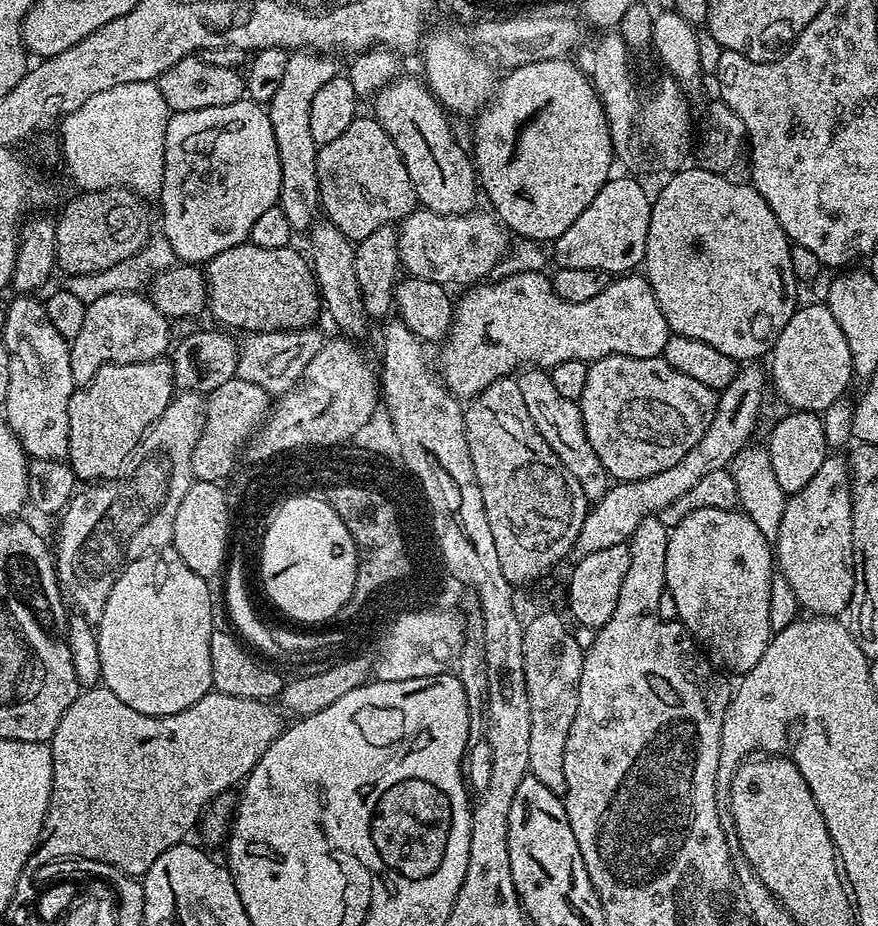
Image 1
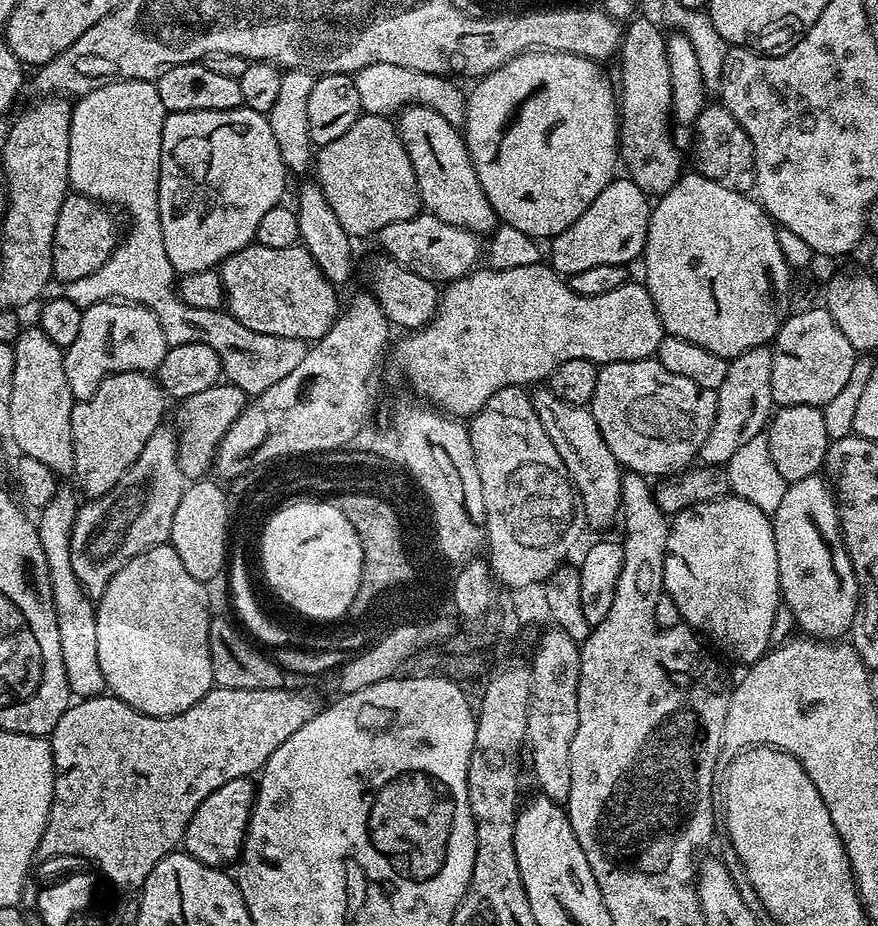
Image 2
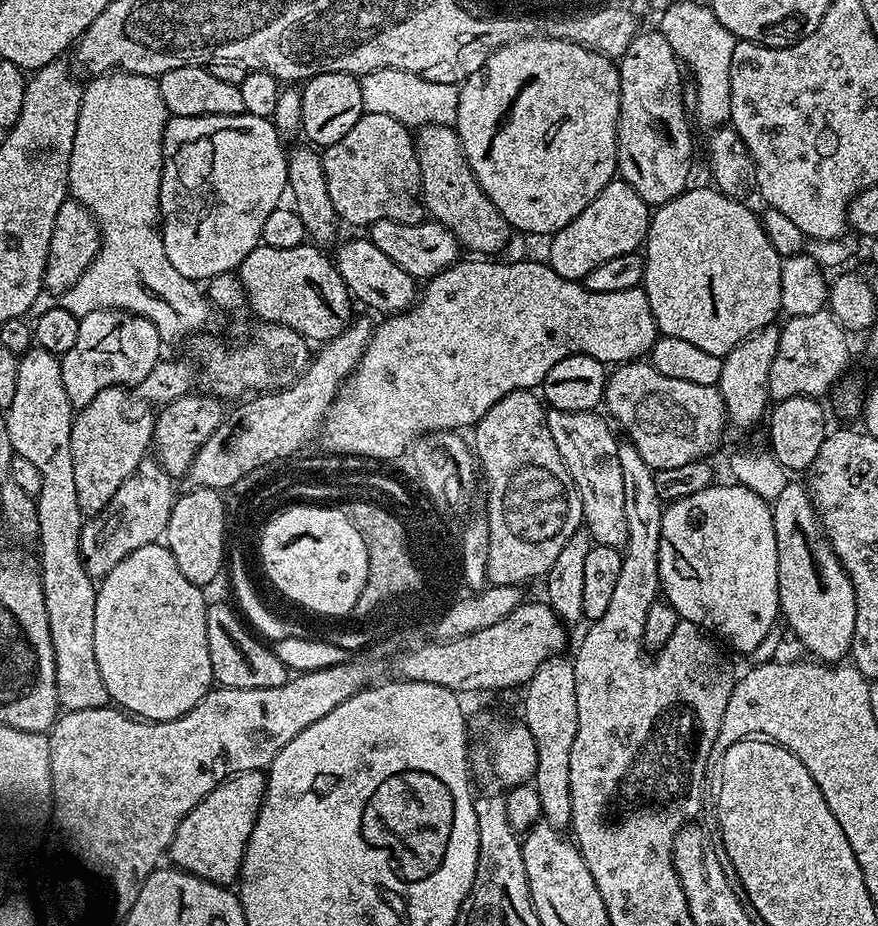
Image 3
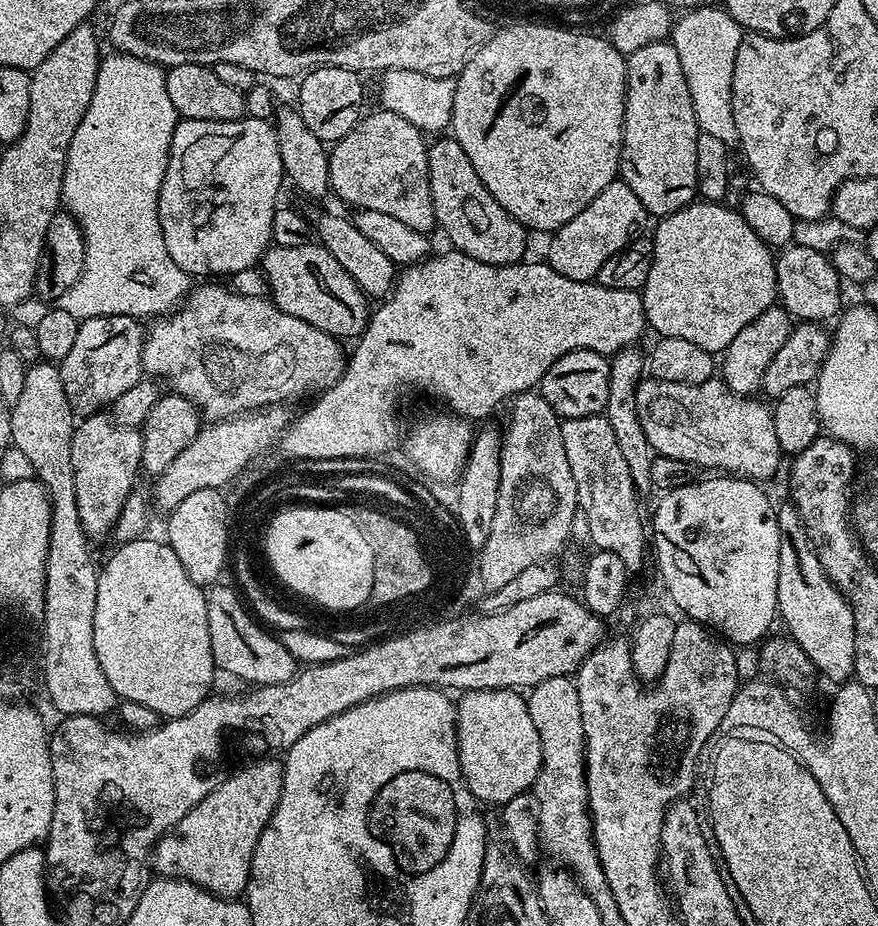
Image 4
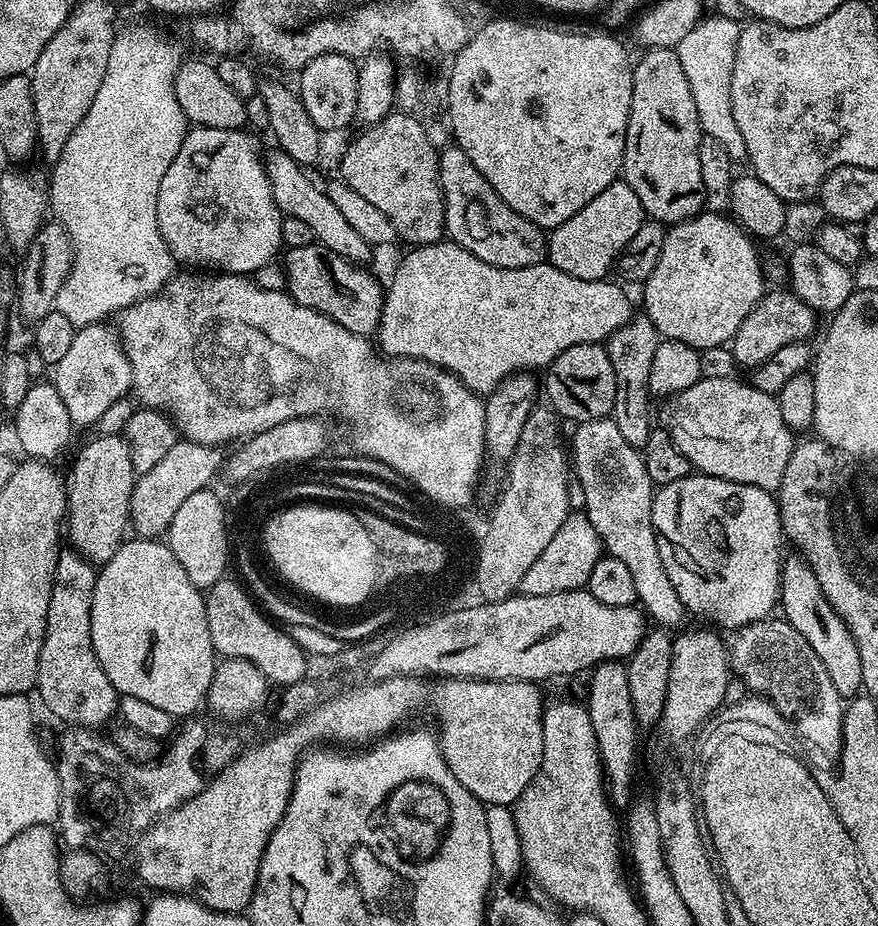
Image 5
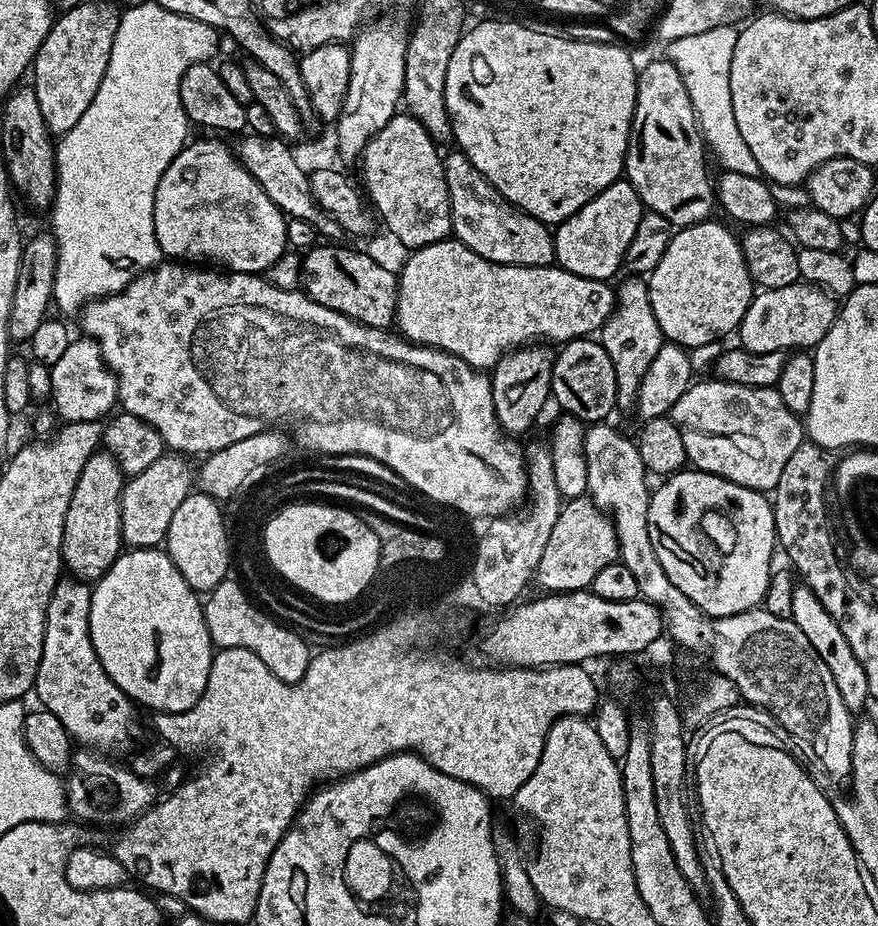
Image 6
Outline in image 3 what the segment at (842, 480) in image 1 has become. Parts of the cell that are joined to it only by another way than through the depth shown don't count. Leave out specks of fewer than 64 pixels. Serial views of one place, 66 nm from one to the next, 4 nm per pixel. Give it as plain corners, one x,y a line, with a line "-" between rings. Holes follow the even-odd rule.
789,482
772,504
778,546
778,598
783,623
804,643
805,653
835,664
851,653
856,617
854,586
834,554
803,483

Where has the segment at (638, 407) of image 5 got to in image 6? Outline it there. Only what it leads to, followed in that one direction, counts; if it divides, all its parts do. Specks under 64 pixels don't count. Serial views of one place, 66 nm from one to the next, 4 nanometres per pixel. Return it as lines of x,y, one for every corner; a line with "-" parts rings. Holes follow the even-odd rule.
628,278
621,288
615,289
616,309
600,327
598,339
606,354
610,354
610,362
614,366
616,379
616,406
622,413
631,413
636,406
636,399
642,386
642,378
646,370
650,370
650,362
658,355
658,350
665,344
664,335
658,326
658,318
654,318
654,310
650,307
650,294
647,283
640,278

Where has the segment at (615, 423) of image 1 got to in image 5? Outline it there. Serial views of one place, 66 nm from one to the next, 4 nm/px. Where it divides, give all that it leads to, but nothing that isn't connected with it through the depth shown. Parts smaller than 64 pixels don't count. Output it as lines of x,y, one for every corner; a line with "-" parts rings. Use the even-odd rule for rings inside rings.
705,375
677,396
667,397
663,404
664,409
660,412
663,431
671,436
697,473
769,490
779,489
782,474
786,474
786,462
790,462
790,454
798,440
792,428
782,422
782,410
773,393
758,390
750,382
743,384
740,380
731,380
728,376

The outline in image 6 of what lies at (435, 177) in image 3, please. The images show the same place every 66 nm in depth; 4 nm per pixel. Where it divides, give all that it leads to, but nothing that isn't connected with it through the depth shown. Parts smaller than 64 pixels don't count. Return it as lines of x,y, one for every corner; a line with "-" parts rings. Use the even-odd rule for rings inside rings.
452,150
444,156
446,186
452,203
452,230
474,254
506,266
547,268
555,261
553,229
538,218
519,211
472,165
464,153

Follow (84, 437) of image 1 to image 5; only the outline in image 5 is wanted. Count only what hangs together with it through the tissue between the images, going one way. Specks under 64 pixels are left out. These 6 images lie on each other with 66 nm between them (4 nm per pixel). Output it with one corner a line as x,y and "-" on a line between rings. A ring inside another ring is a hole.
96,434
92,438
77,450
72,460
72,473
66,476
66,536
72,539
71,547
83,560
93,566
103,566
114,558
126,539
124,531
130,528
130,494
138,473
132,465
128,441
123,435

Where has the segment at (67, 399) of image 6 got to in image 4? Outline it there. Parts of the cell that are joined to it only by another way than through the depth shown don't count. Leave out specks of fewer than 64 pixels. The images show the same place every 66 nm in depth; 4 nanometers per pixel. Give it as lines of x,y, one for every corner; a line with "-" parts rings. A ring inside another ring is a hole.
103,316
80,321
74,347
58,364
62,390
66,390
73,413
99,413
141,380
145,375
142,362
145,335
145,325
134,316

